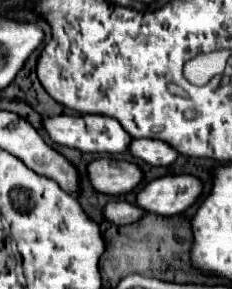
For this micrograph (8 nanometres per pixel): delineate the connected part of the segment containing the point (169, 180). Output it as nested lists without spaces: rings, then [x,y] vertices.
[[[182,174],[182,176],[162,176],[148,182],[138,194],[138,208],[144,212],[174,216],[190,208],[202,192],[202,184],[198,178]]]

